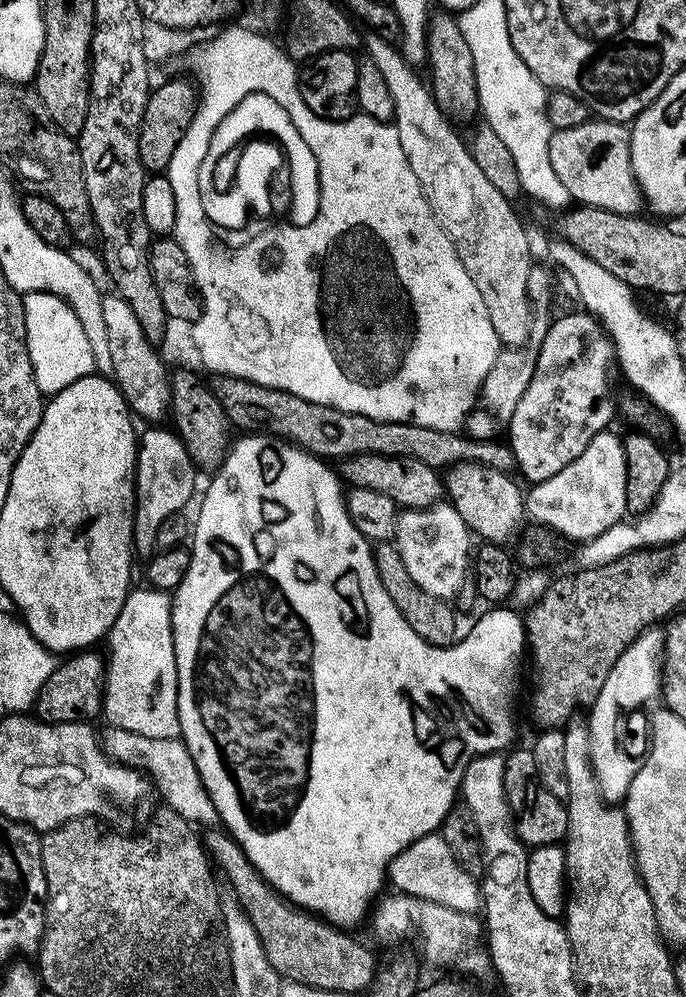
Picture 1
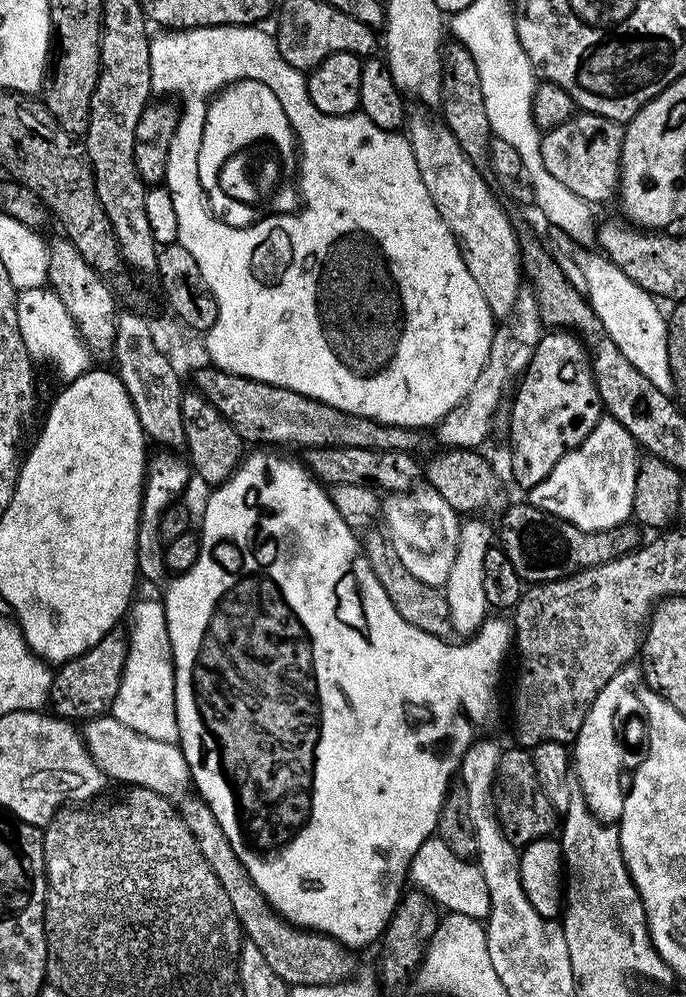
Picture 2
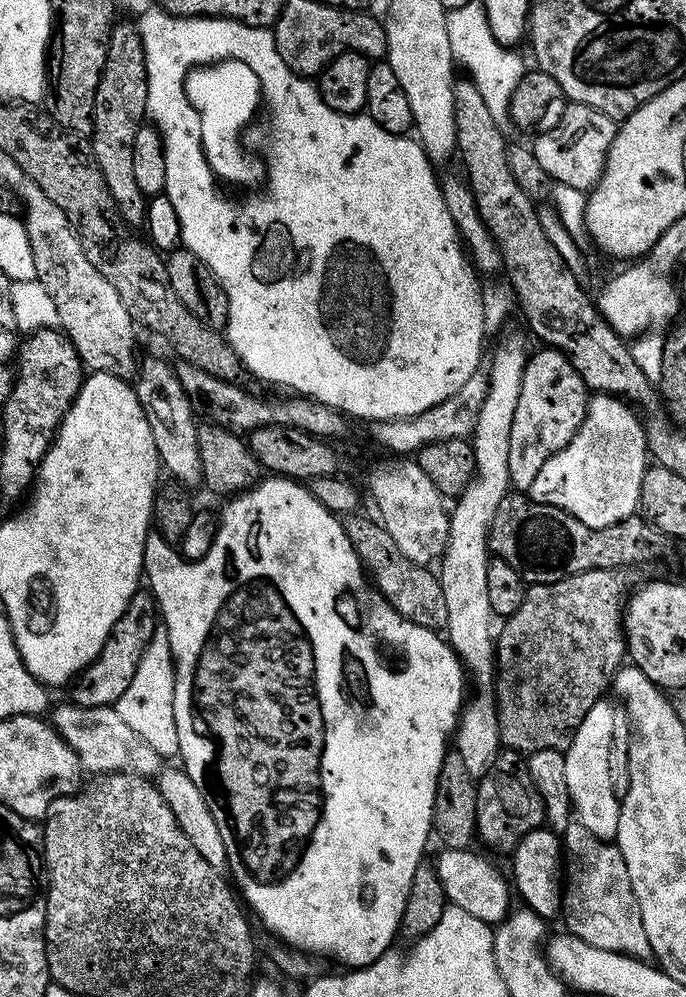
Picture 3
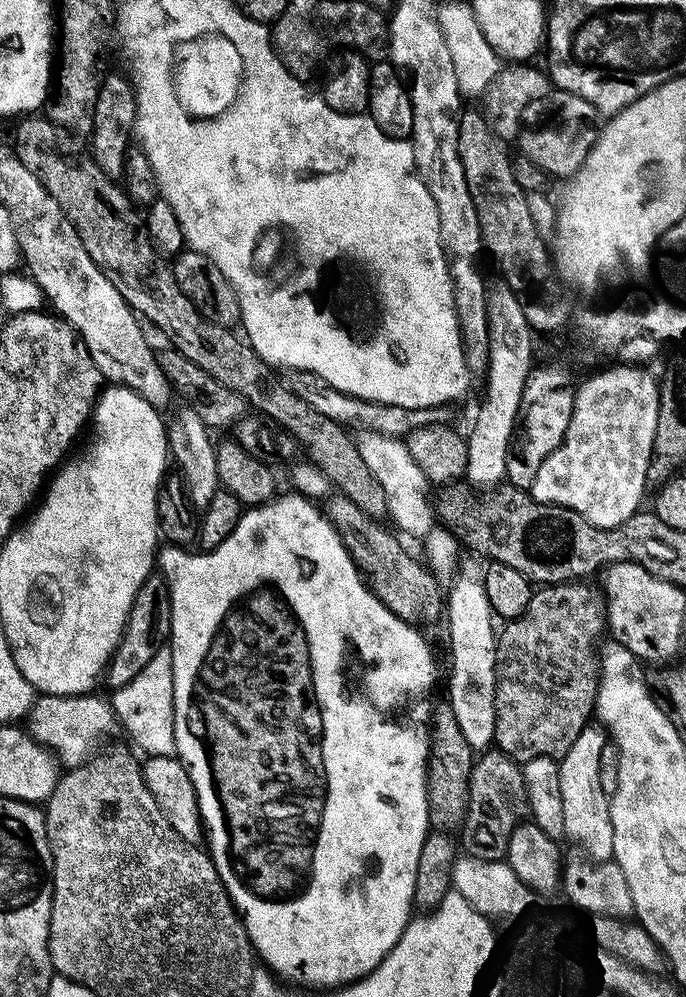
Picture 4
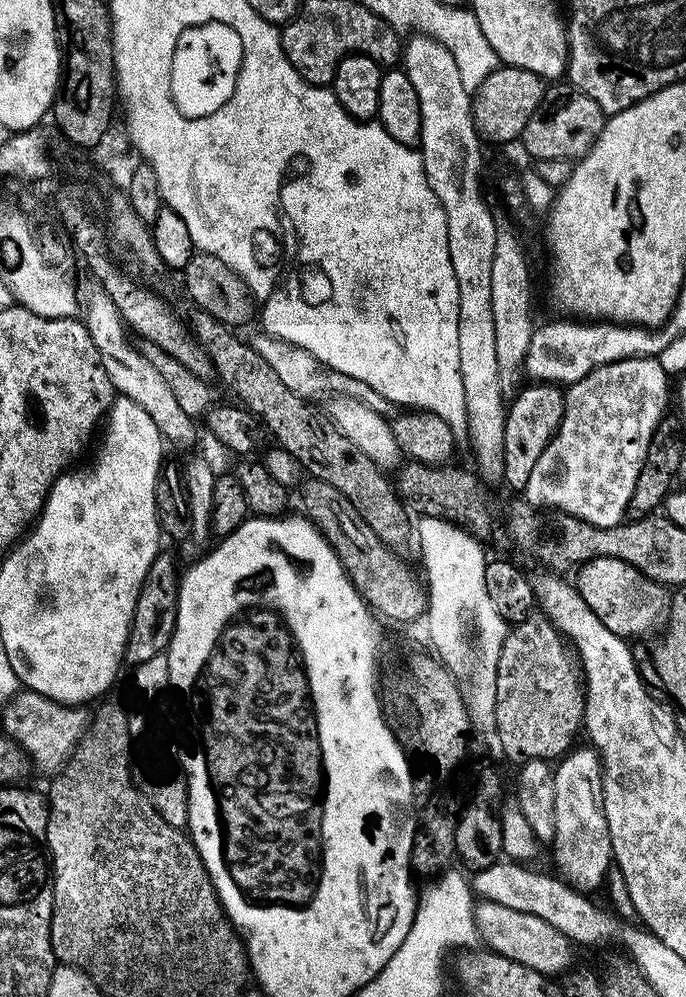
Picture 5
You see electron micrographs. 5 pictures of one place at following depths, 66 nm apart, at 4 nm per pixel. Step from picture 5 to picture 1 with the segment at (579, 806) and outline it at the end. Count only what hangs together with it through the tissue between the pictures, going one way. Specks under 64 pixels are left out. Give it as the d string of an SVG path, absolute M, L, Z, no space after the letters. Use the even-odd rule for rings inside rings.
M653 626L641 632L638 639L620 655L618 662L614 662L610 678L606 678L598 698L590 706L589 712L592 713L586 717L590 762L600 793L609 804L619 805L627 797L630 782L634 782L648 754L645 737L643 740L638 733L632 732L631 716L647 700L660 696L662 672L658 665L664 655L665 633L658 629Z

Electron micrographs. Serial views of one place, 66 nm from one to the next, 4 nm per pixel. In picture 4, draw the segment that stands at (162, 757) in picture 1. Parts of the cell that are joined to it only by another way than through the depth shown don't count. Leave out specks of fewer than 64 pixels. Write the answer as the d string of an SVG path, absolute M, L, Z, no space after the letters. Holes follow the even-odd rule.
M96 694L69 696L61 700L48 698L43 702L37 702L32 706L30 731L33 736L43 738L44 747L58 757L61 765L87 764L101 747L100 739L118 732L118 721L111 703L107 699L99 700ZM47 732L49 736L45 738Z

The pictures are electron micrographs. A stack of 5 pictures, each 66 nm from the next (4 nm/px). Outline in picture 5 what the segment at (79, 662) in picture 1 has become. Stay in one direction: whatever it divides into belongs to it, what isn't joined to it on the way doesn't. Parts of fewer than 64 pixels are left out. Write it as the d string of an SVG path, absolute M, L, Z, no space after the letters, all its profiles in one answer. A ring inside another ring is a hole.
M167 550L157 554L142 582L142 590L138 594L138 602L134 606L134 618L122 657L125 665L135 666L142 662L150 662L150 658L167 653L168 643L172 640L176 629L180 578L181 573L178 568L176 572L175 558Z

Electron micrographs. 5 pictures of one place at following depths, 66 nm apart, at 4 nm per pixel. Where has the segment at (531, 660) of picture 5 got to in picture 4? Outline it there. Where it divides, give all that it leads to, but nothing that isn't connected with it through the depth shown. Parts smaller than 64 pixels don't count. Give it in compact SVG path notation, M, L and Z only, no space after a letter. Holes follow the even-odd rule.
M588 582L537 587L526 610L503 627L496 637L495 747L517 762L530 758L554 758L559 762L570 746L578 742L578 734L589 727L596 711L596 691L600 685L598 645L600 635L603 637L606 632L601 589L591 588Z

